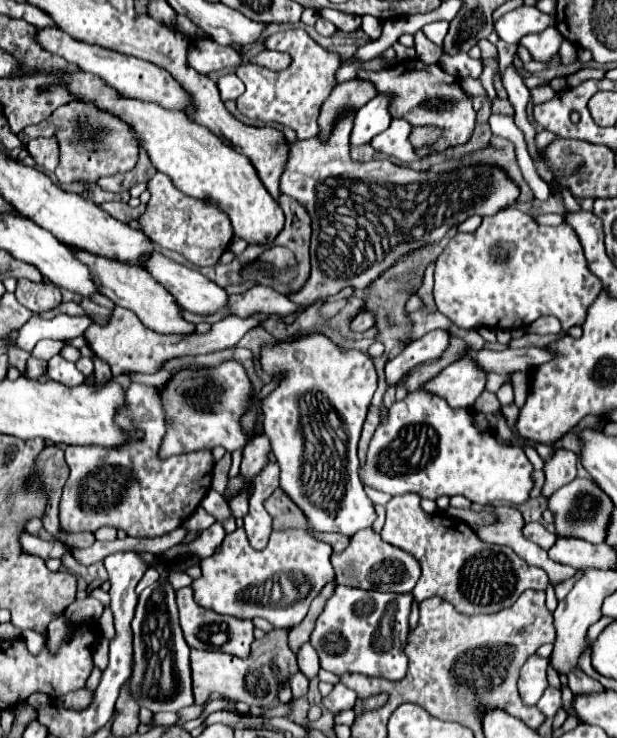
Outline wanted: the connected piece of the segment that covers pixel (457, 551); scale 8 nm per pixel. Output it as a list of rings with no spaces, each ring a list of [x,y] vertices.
[[[417,493],[395,495],[387,503],[387,521],[381,531],[383,541],[399,547],[405,553],[411,553],[421,565],[421,579],[413,589],[415,601],[441,597],[459,613],[475,615],[497,613],[505,607],[511,607],[525,589],[547,589],[549,579],[543,569],[521,561],[521,557],[517,557],[517,553],[513,553],[509,547],[483,543],[463,521],[459,523],[443,513],[425,513],[419,501],[421,497],[417,497]]]

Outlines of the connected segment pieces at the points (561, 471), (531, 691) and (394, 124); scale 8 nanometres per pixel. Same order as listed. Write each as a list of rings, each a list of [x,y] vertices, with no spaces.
[[[559,449],[551,457],[551,461],[545,461],[545,485],[541,491],[541,497],[551,497],[559,487],[571,483],[577,477],[577,455],[573,451]]]
[[[535,653],[521,667],[519,695],[525,705],[537,705],[539,697],[547,689],[547,665],[549,661]]]
[[[395,119],[391,121],[387,131],[383,131],[371,141],[371,147],[389,157],[397,157],[399,161],[417,161],[419,157],[411,147],[409,133],[411,133],[411,127],[405,125],[403,119]]]

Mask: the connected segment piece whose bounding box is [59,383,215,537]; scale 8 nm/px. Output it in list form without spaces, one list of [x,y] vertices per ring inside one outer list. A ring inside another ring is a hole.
[[[133,383],[127,389],[129,405],[119,413],[117,423],[123,429],[141,429],[145,433],[143,441],[131,441],[119,449],[105,449],[105,447],[65,447],[65,461],[71,469],[71,475],[63,487],[61,497],[61,527],[69,533],[79,531],[97,531],[103,525],[111,525],[123,529],[129,537],[161,537],[177,527],[199,507],[201,499],[207,495],[211,487],[211,471],[215,467],[215,459],[211,451],[193,451],[185,455],[173,455],[167,459],[159,457],[161,441],[167,433],[167,417],[163,409],[161,391],[155,385]]]

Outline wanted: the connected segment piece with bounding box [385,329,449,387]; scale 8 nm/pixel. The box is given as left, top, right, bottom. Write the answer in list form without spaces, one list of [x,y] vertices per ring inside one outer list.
[[[433,330],[409,343],[395,359],[391,359],[385,367],[385,375],[387,375],[387,387],[393,387],[403,373],[407,373],[409,369],[413,369],[415,365],[429,361],[429,359],[437,359],[443,355],[443,351],[449,345],[449,333],[446,330]]]

